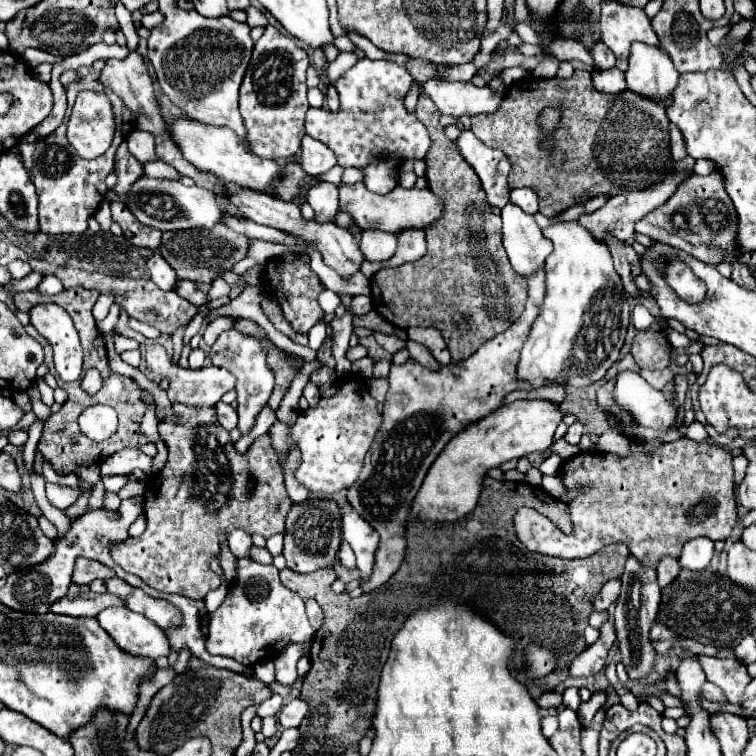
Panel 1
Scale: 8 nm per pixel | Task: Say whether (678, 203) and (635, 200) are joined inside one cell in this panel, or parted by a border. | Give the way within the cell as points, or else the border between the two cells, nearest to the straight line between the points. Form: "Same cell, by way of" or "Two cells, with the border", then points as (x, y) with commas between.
Two cells, with the border (635, 233), (636, 223), (670, 199), (676, 192), (677, 186), (686, 177)

